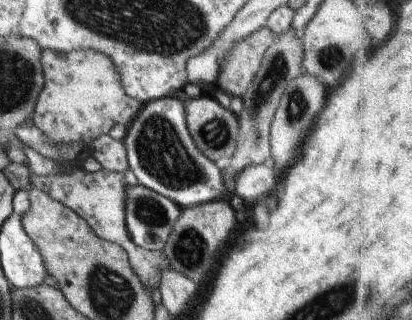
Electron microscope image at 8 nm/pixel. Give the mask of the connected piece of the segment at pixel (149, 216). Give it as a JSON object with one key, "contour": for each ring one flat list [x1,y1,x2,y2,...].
{"contour":[[138,183,136,185,127,184,127,203,125,203,125,221,127,231,135,245,146,250,162,251,171,235,173,225,181,213,181,208,171,201,169,197,145,187]]}

